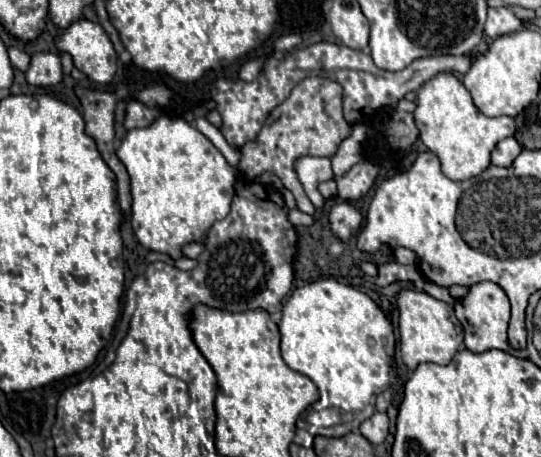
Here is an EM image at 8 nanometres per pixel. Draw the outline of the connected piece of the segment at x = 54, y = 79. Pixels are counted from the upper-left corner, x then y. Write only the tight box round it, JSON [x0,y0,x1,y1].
[25,52,61,86]

